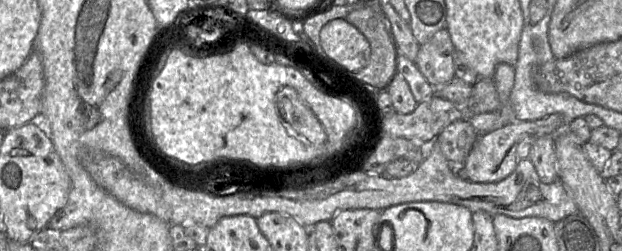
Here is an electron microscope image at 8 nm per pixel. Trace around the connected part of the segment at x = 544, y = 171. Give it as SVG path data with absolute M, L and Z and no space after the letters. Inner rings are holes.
M554 136L536 137L530 150L529 159L541 182L551 184L558 180Z

